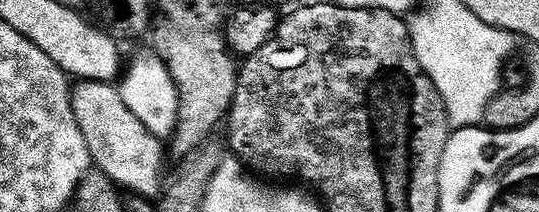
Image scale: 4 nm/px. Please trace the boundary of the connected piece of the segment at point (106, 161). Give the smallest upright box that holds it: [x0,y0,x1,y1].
[70,79,163,196]

